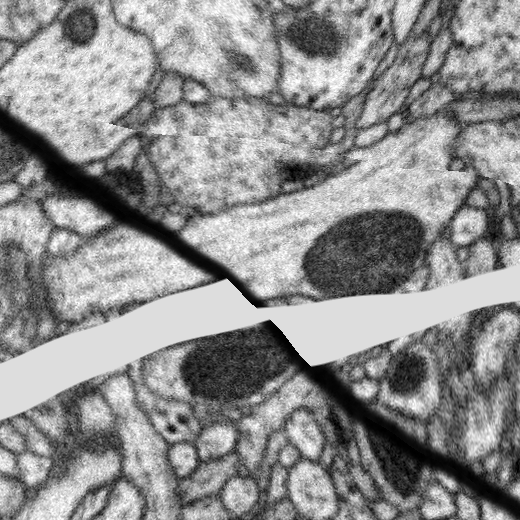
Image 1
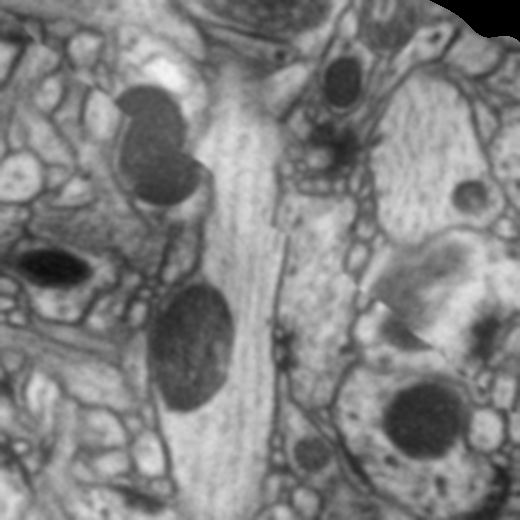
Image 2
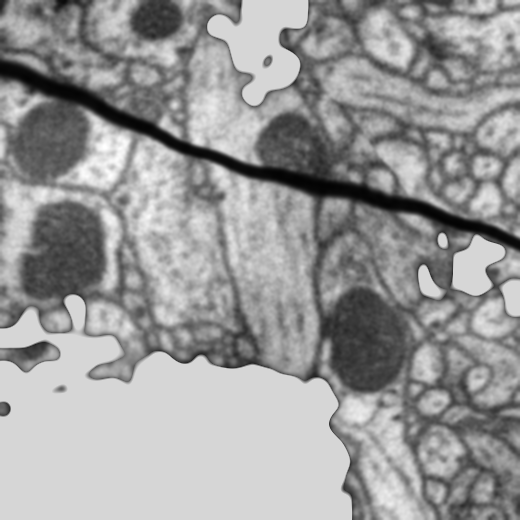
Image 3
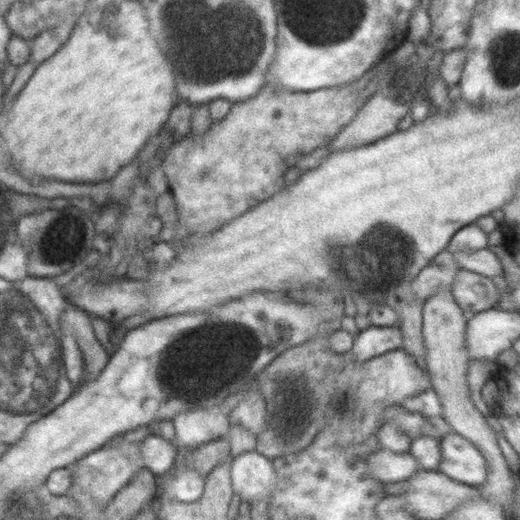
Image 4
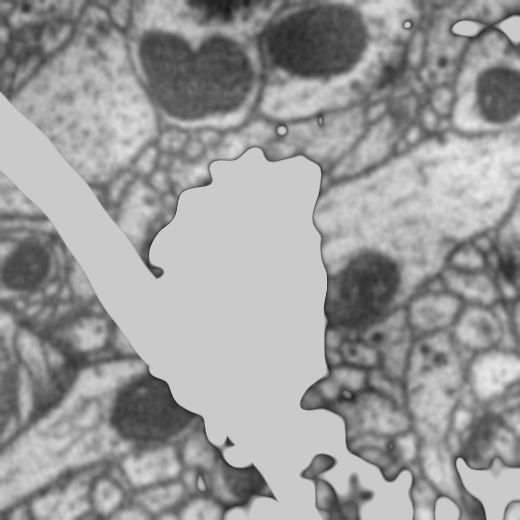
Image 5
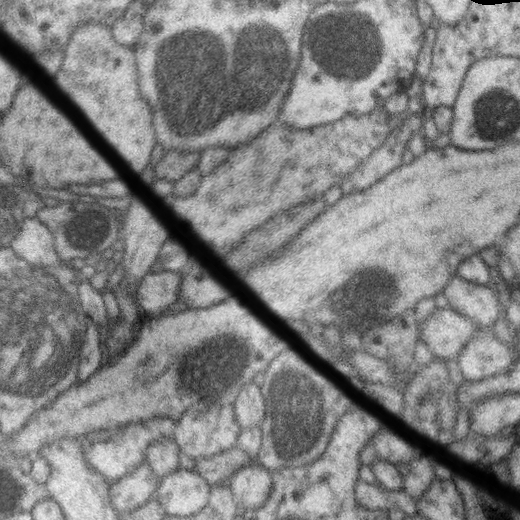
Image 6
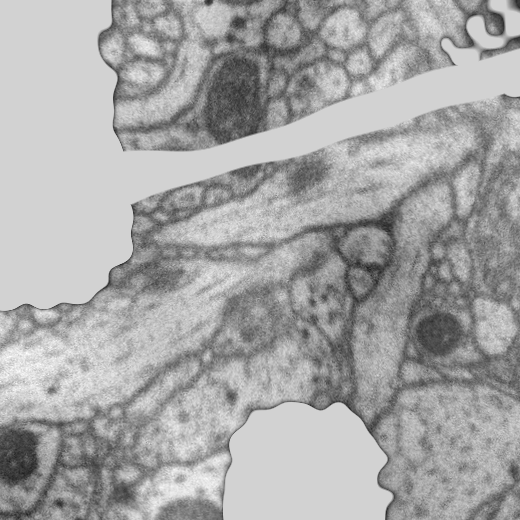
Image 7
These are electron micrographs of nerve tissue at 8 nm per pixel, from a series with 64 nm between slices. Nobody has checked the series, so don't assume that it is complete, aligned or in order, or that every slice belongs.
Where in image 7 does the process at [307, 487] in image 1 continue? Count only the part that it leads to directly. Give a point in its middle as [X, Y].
[281, 32]

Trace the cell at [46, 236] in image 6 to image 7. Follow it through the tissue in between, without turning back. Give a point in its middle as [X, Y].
[495, 327]

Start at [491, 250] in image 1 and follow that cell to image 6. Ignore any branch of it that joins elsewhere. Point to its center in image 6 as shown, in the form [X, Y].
[484, 356]

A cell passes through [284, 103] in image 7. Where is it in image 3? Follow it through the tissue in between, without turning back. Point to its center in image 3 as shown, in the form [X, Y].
[435, 311]

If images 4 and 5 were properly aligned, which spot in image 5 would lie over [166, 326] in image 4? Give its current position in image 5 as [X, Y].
[118, 369]

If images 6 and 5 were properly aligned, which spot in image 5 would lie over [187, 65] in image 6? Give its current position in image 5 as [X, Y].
[164, 64]

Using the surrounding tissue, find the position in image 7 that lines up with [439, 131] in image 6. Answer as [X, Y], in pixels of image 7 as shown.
[74, 439]

